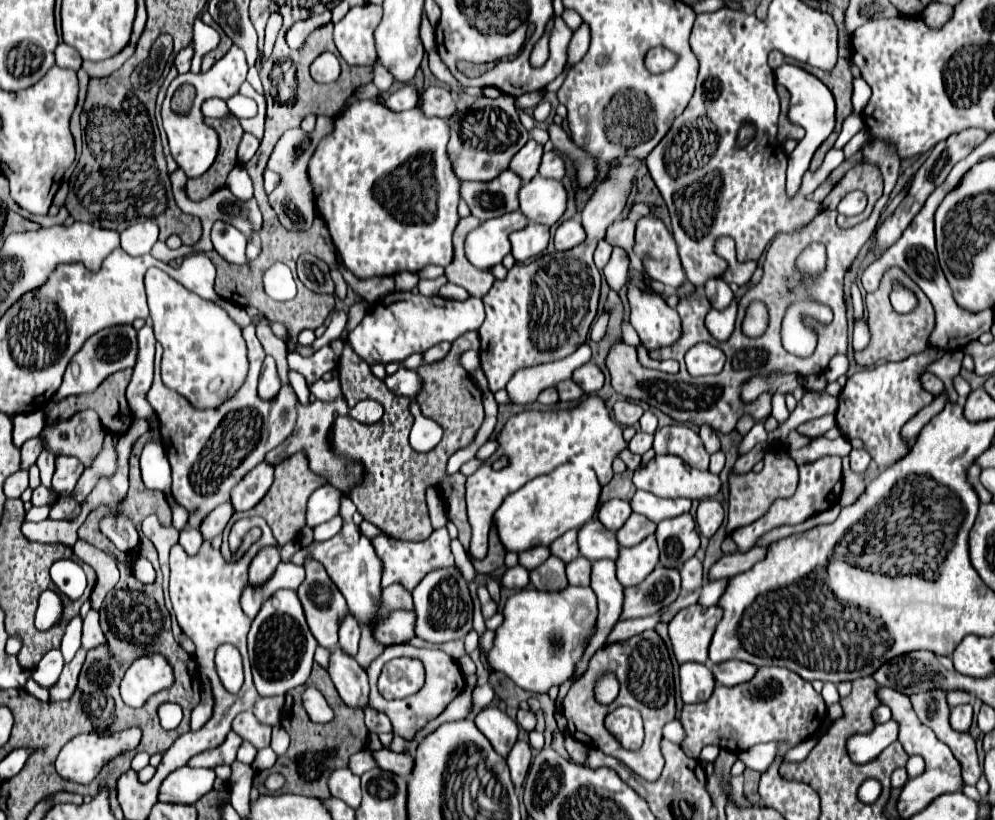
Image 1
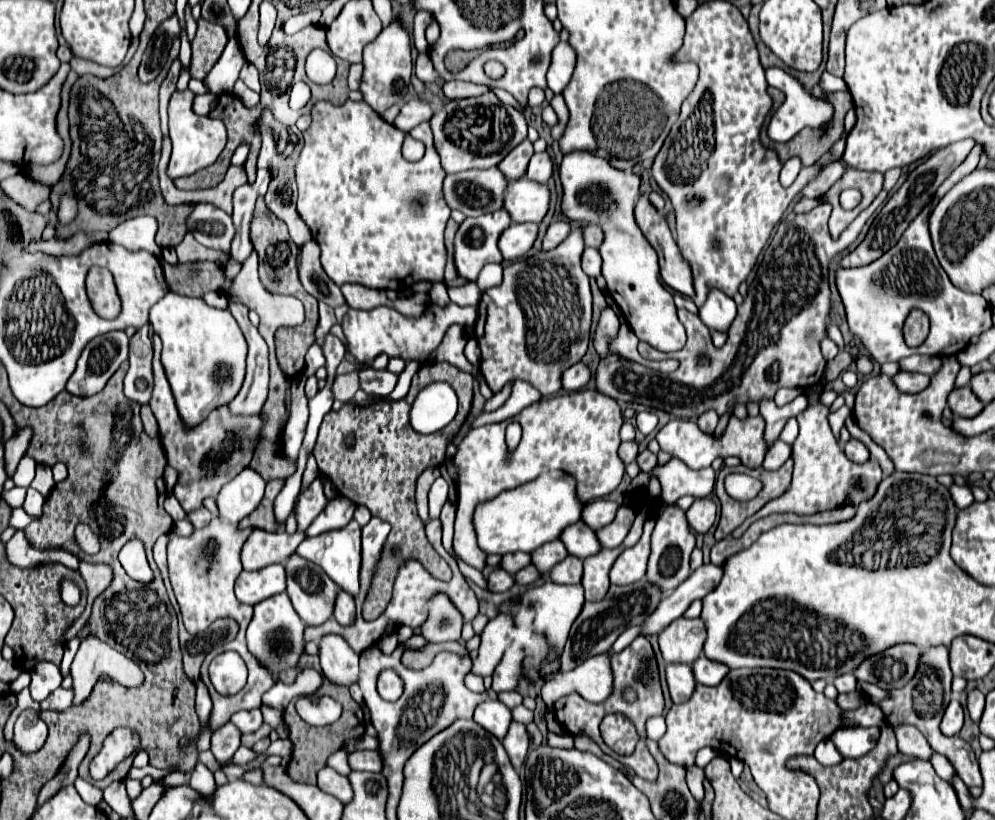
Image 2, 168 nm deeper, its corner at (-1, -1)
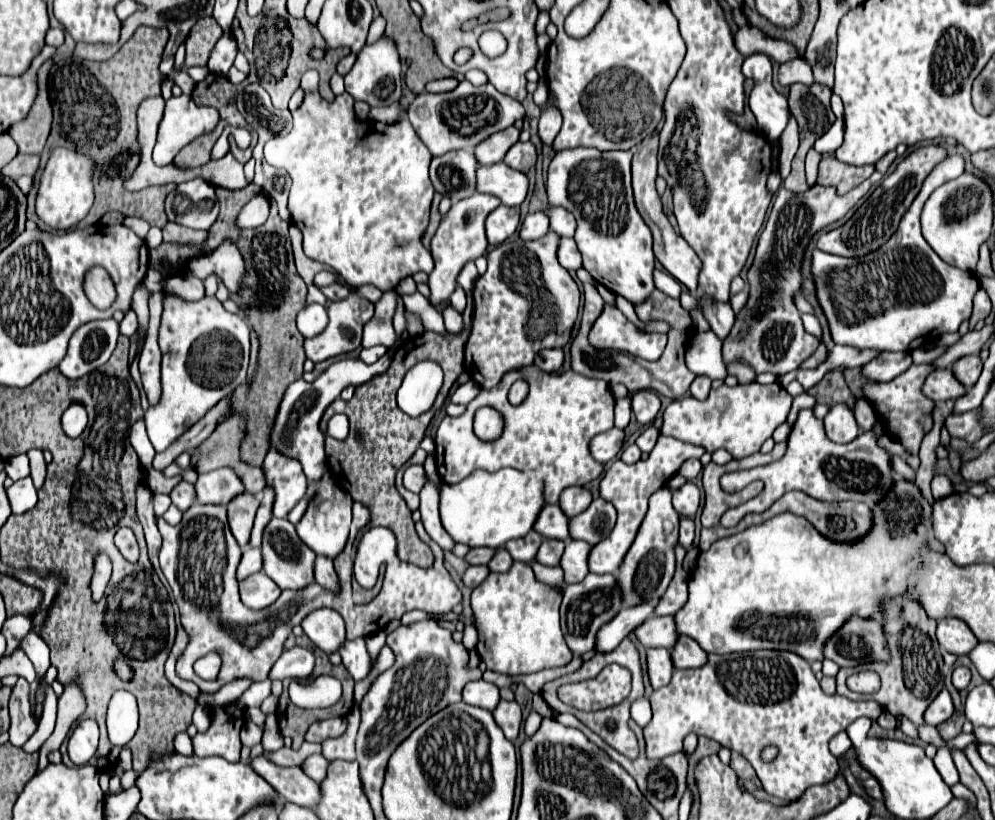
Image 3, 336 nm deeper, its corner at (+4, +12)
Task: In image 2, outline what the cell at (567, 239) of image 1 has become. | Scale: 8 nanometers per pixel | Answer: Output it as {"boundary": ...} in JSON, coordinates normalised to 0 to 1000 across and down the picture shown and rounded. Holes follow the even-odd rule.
{"boundary":[[[557,270],[553,272],[553,277],[549,279],[547,289],[545,289],[545,306],[553,306],[557,301],[561,301],[573,284],[573,272],[571,270]]]}

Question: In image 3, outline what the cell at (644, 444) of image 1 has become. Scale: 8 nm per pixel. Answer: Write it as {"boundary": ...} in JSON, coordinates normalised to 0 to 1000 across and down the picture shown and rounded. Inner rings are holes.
{"boundary":[[[614,522],[612,527],[602,529],[600,534],[596,534],[594,554],[602,563],[612,563],[612,561],[616,561],[624,551],[626,537],[628,537],[628,527],[622,524],[622,522]]]}

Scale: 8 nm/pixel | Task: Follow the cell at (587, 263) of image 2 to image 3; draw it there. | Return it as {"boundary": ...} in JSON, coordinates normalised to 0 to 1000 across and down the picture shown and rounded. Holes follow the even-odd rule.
{"boundary":[[[564,290],[564,300],[562,300],[562,307],[560,307],[560,315],[564,320],[564,324],[568,324],[570,329],[574,329],[574,334],[578,334],[582,327],[586,327],[586,315],[584,315],[584,307],[578,298],[576,290]]]}

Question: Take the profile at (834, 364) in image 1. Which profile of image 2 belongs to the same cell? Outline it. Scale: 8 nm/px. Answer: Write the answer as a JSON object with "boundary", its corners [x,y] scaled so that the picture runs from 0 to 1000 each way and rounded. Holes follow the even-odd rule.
{"boundary":[[[832,411],[824,416],[824,428],[826,428],[826,433],[828,433],[830,440],[836,440],[836,438],[842,433],[842,423],[840,423],[840,418],[838,418],[836,413],[832,413]]]}

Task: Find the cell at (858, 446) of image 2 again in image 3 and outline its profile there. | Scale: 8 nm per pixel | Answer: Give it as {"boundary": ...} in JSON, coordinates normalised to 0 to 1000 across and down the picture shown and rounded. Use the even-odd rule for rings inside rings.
{"boundary":[[[841,493],[835,498],[835,502],[829,507],[829,524],[831,524],[831,532],[841,539],[841,541],[851,541],[851,539],[857,539],[861,532],[863,532],[863,520],[859,515],[859,507],[857,507],[857,500],[847,495],[847,493]]]}

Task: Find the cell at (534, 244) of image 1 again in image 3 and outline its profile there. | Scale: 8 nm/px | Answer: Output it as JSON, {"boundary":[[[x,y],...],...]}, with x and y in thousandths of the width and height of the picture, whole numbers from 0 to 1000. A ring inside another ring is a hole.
{"boundary":[[[504,249],[499,256],[495,256],[495,261],[491,261],[491,266],[487,271],[491,298],[502,300],[510,290],[514,290],[518,285],[518,280],[522,278],[522,271],[524,271],[522,254]]]}

